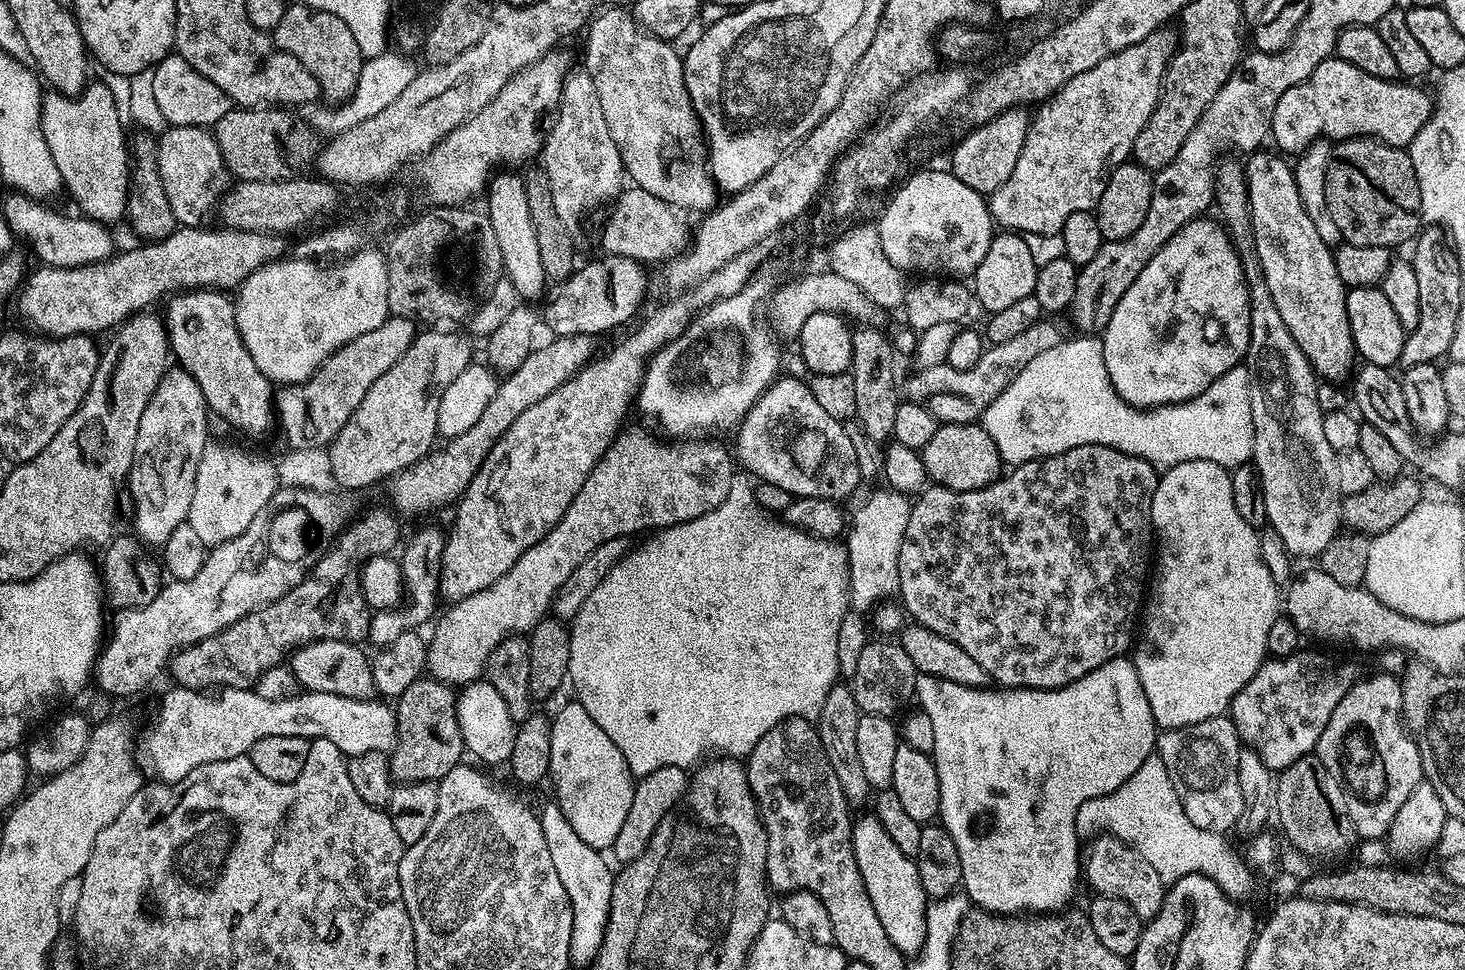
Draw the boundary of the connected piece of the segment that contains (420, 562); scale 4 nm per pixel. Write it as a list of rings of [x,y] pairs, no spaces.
[[[428,528],[420,532],[408,545],[403,545],[404,553],[399,553],[400,569],[404,579],[404,590],[406,599],[401,607],[393,610],[381,608],[371,613],[368,621],[367,639],[373,640],[376,646],[383,646],[394,642],[402,634],[419,629],[419,624],[424,624],[432,615],[435,617],[436,600],[440,596],[440,563],[444,557],[444,546],[446,543],[445,533],[436,528]]]

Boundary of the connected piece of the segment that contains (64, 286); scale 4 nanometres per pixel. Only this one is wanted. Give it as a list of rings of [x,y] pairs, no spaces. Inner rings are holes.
[[[206,226],[194,228],[177,227],[165,240],[148,242],[144,248],[132,248],[129,252],[113,255],[98,264],[84,264],[81,268],[49,268],[37,267],[37,272],[27,277],[14,300],[14,308],[20,311],[20,316],[29,324],[33,333],[45,338],[62,336],[83,336],[97,334],[107,328],[119,329],[125,320],[133,314],[145,311],[147,304],[155,300],[163,301],[164,292],[175,294],[181,290],[211,288],[213,290],[239,289],[254,270],[263,264],[270,264],[285,255],[283,235],[274,232],[242,232],[239,228],[218,227],[209,231]]]

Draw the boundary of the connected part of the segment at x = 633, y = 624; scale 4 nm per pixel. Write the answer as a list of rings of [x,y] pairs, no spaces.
[[[744,474],[733,475],[730,494],[726,494],[726,502],[722,502],[722,506],[685,524],[675,524],[673,528],[657,531],[648,538],[641,548],[633,547],[612,567],[610,574],[602,578],[594,594],[582,602],[582,610],[578,610],[570,622],[572,637],[568,680],[576,687],[575,699],[618,746],[633,777],[646,776],[664,766],[691,769],[705,759],[704,751],[707,748],[717,748],[720,751],[717,753],[728,758],[747,758],[758,738],[762,738],[766,730],[778,726],[778,722],[788,720],[791,716],[815,721],[822,710],[822,702],[826,702],[826,694],[830,694],[841,675],[838,666],[838,630],[842,627],[842,618],[850,611],[847,547],[836,540],[819,540],[803,528],[793,528],[791,524],[781,522],[775,515],[765,512],[756,501],[753,481]]]

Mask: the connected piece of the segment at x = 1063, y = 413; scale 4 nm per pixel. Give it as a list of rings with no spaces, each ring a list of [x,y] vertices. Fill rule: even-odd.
[[[1076,334],[1073,340],[1072,337],[1066,338],[1063,343],[1054,346],[1054,350],[1046,350],[1045,353],[1038,354],[1038,358],[1033,358],[1026,366],[1026,370],[1022,370],[1022,374],[1018,374],[1018,378],[1014,378],[1014,382],[1010,382],[1010,386],[1006,386],[1006,390],[1002,390],[1002,394],[998,394],[998,398],[994,398],[994,402],[990,402],[990,406],[985,410],[982,417],[982,427],[986,430],[986,434],[990,434],[990,438],[994,440],[994,446],[998,446],[1001,461],[1008,466],[1039,460],[1042,456],[1062,454],[1066,450],[1074,450],[1078,446],[1097,444],[1098,446],[1110,446],[1119,452],[1142,458],[1146,462],[1150,462],[1153,468],[1157,470],[1173,468],[1178,466],[1178,462],[1194,462],[1195,460],[1214,462],[1218,466],[1231,470],[1239,464],[1247,464],[1252,460],[1252,447],[1254,446],[1254,418],[1250,410],[1250,378],[1248,377],[1247,367],[1237,366],[1230,369],[1229,372],[1222,374],[1214,382],[1210,382],[1210,386],[1206,386],[1206,390],[1202,390],[1202,394],[1198,394],[1181,404],[1164,404],[1160,408],[1149,408],[1147,410],[1135,408],[1132,404],[1126,403],[1114,390],[1114,386],[1110,382],[1110,374],[1106,374],[1104,342],[1096,334]]]

